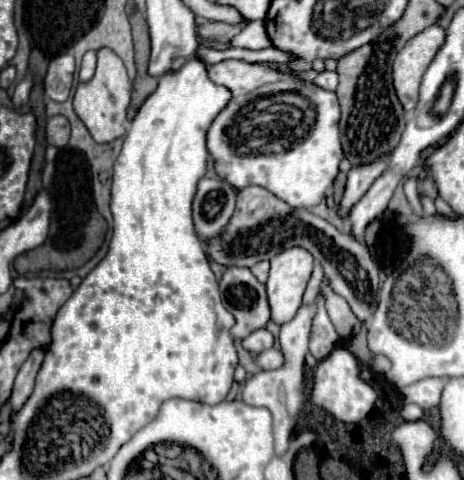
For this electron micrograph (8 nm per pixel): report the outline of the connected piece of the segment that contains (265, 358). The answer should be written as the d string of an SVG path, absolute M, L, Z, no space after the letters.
M267 349L255 355L255 365L259 365L261 369L277 369L281 363L283 363L283 355L279 349Z

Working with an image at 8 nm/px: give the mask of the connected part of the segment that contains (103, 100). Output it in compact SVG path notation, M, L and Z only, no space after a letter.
M101 47L97 51L95 75L89 81L79 83L73 97L75 113L85 123L85 127L89 129L91 137L97 143L109 143L125 133L125 125L128 124L129 97L131 97L131 79L125 71L123 61L109 47Z

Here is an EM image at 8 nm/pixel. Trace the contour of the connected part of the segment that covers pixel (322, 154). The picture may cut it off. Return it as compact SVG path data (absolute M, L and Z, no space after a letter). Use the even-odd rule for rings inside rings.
M227 59L207 67L209 79L231 91L231 101L215 117L215 129L207 131L207 149L215 161L215 171L219 179L227 181L235 191L249 185L259 185L271 191L275 197L283 199L291 207L315 207L325 191L333 185L339 173L339 161L343 159L341 139L339 139L339 103L333 91L325 91L313 83L297 87L303 81L295 73L283 73L265 63L247 63L239 59ZM271 85L283 89L281 93L265 93Z

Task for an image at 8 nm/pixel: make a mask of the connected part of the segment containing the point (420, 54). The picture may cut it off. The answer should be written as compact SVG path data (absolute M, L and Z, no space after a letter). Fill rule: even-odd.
M431 25L411 37L397 53L393 63L393 85L405 111L413 111L417 105L419 83L435 53L445 41L445 29Z

